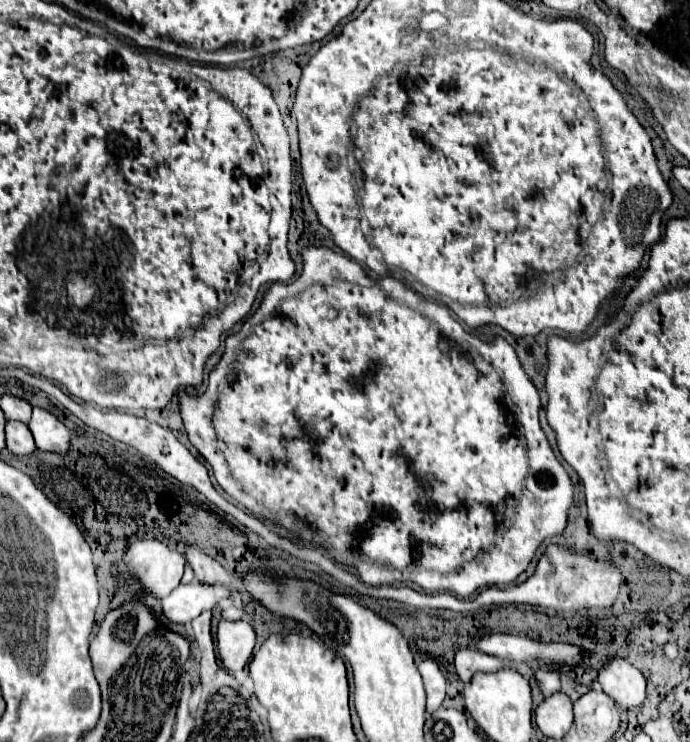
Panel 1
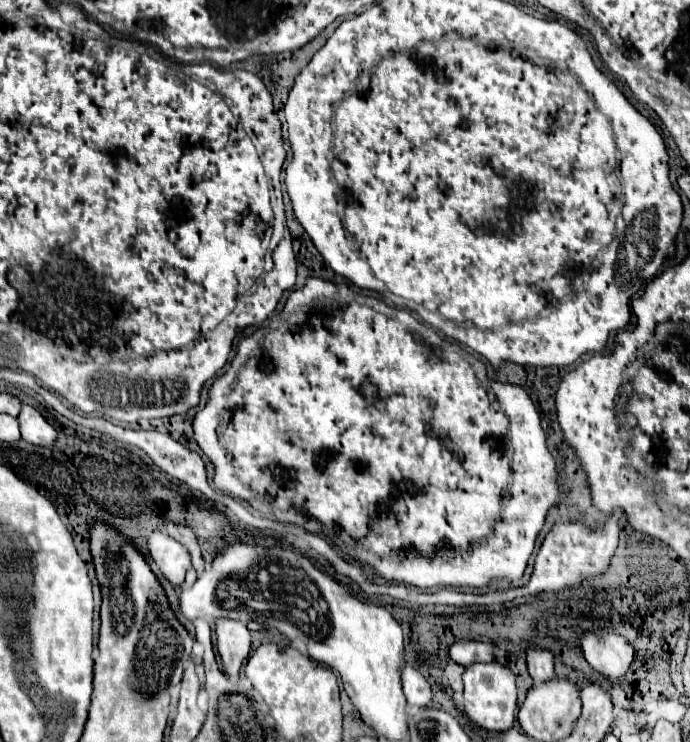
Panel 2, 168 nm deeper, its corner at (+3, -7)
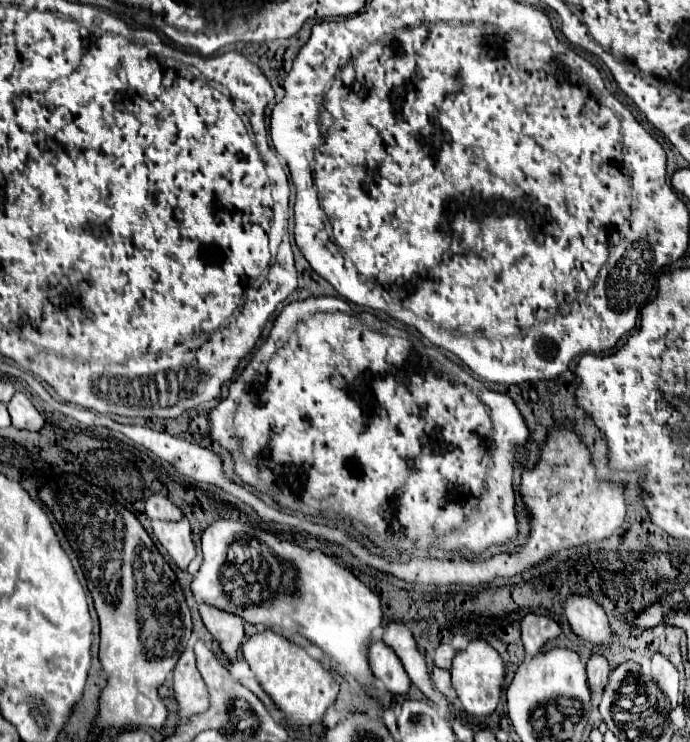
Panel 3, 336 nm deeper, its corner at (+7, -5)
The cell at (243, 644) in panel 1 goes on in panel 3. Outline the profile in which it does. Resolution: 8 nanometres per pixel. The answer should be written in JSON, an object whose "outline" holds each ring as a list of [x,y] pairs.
{"outline":[[[200,604],[200,616],[204,620],[204,626],[208,632],[218,640],[222,652],[230,662],[236,662],[238,648],[244,640],[244,624],[238,616],[232,616],[228,612],[222,612],[214,606]]]}

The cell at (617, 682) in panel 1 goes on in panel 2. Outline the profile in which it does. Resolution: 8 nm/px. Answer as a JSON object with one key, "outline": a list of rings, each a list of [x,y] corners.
{"outline":[[[590,630],[580,638],[588,664],[612,682],[620,682],[632,662],[634,650],[624,636],[614,630]]]}

